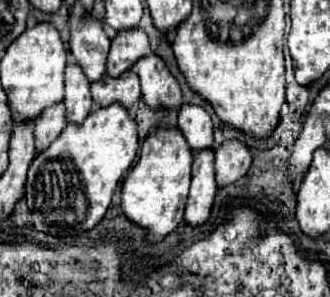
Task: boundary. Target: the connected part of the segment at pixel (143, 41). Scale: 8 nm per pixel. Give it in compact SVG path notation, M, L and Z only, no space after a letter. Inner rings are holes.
M132 29L132 31L118 33L108 53L108 75L116 79L124 71L130 71L138 59L150 53L152 49L144 31Z

